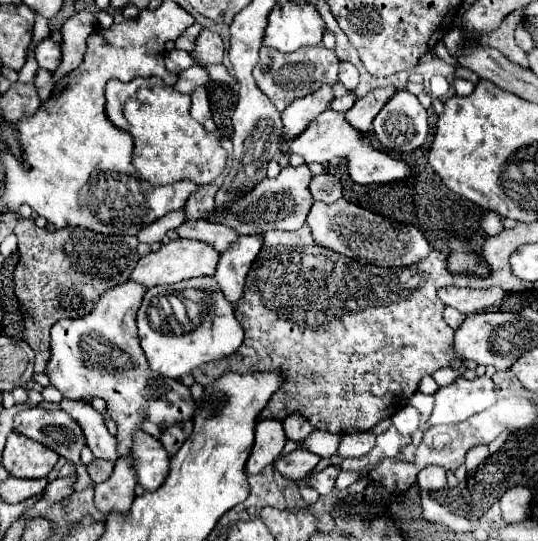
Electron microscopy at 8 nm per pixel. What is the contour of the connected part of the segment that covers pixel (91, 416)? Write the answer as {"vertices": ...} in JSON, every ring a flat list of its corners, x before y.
{"vertices":[[63,397,61,409,79,423,79,427,83,429,87,447,93,451,95,457,117,461,117,441,115,441,115,437,109,435,105,421,103,421,103,415,97,413,89,405,89,399]]}

